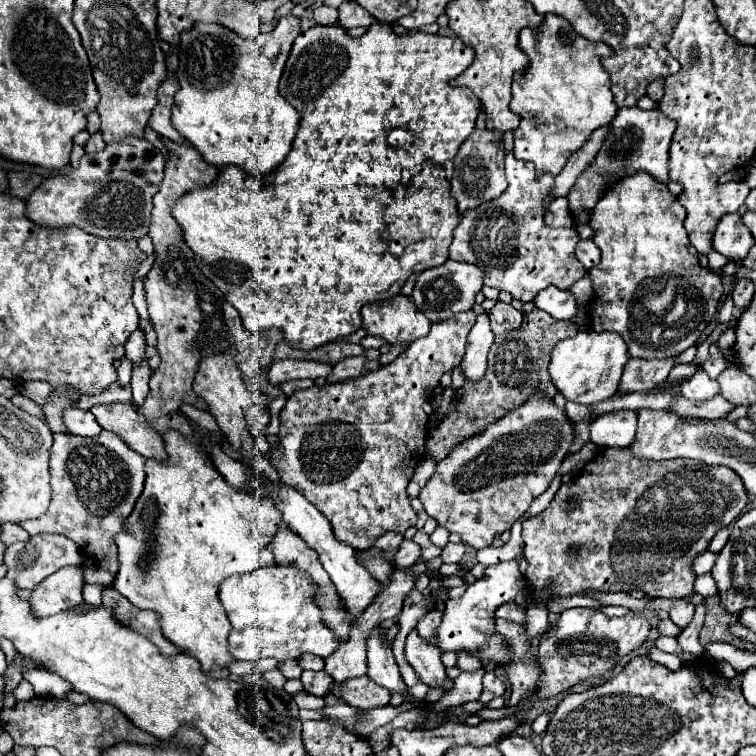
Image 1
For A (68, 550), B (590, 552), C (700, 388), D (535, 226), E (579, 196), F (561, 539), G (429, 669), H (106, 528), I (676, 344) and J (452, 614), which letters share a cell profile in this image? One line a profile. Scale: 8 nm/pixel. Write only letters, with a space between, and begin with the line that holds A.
A
B F
C
D
E
G
H
I
J

